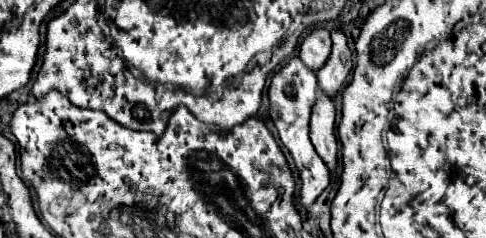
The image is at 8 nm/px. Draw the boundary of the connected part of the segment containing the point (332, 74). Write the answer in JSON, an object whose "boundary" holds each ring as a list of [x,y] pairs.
{"boundary":[[[341,26],[331,30],[331,56],[327,58],[327,64],[317,70],[317,80],[323,92],[327,96],[335,96],[347,82],[347,76],[351,72],[351,50],[347,46],[347,36]]]}

